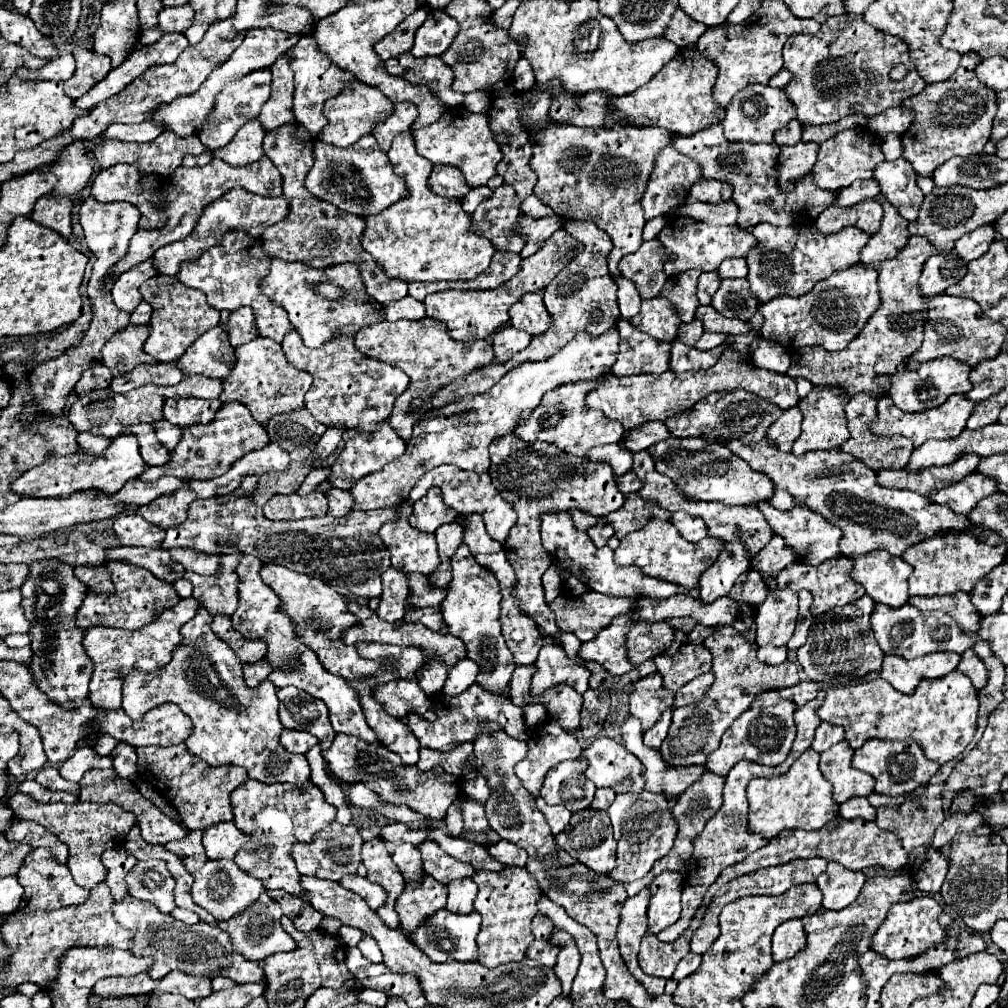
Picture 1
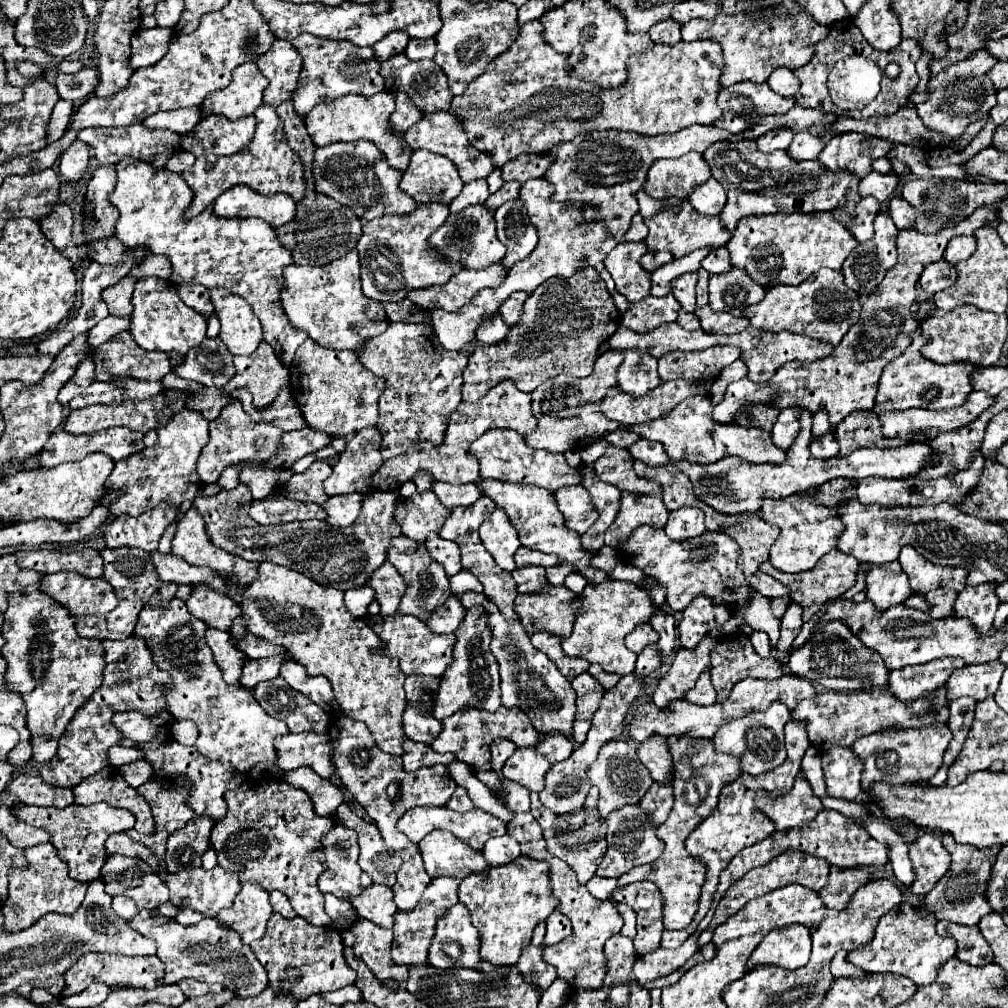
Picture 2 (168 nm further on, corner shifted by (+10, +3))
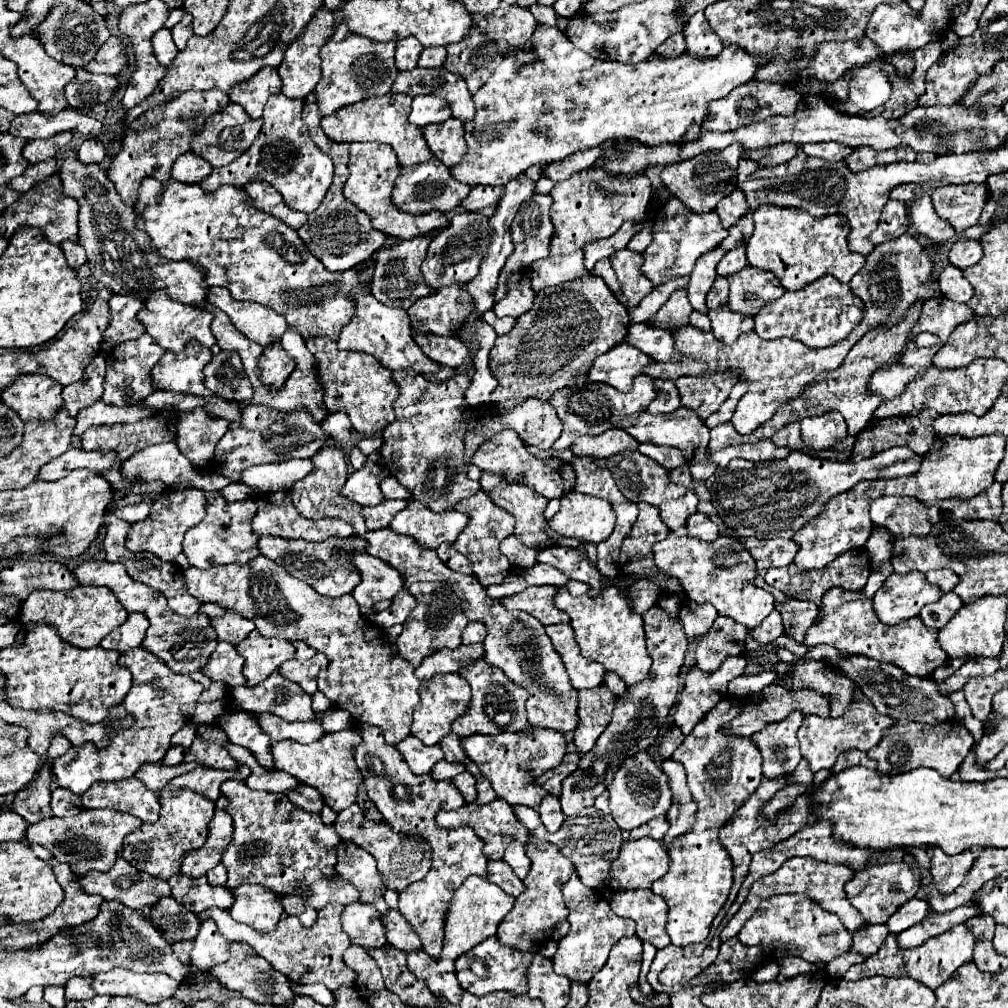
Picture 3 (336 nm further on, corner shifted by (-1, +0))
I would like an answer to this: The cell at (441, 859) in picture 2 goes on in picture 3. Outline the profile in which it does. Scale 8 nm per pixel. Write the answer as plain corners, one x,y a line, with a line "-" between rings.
488,861
488,881
498,885
508,895
520,895
524,891
522,881
512,873
506,861

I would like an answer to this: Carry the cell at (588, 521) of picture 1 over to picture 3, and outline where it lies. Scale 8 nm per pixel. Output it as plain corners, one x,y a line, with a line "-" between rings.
570,491
560,499
560,509
548,525
558,535
600,543
612,533
614,523
616,515
608,501

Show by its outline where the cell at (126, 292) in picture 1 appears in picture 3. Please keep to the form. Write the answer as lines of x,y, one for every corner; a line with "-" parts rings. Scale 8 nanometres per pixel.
112,295
110,299
112,319
104,331
104,341
112,345
120,345
130,339
138,339
144,333
144,325
136,319
138,311
142,309
142,299
130,295

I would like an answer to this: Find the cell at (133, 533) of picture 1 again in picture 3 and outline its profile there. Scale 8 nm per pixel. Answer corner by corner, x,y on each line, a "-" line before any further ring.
182,489
164,493
150,509
150,517
140,523
132,523
128,531
126,547
130,551
150,551
162,561
172,561
182,551
182,539
186,529
198,525
204,519
204,491
200,489

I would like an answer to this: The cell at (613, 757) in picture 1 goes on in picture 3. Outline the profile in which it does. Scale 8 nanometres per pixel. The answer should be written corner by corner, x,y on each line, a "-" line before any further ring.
640,751
634,757
626,757
622,761
612,783
608,785
608,793
610,793
610,809
612,809
614,821
622,831
636,829
644,821
666,815
672,801
672,793
664,771
650,759
646,751

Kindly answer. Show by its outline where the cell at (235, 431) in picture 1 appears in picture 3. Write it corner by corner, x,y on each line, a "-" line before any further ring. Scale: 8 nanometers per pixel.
246,405
240,411
240,421
228,427
228,433
218,441
210,469
222,477
228,477
234,483
240,483
242,471
258,463
278,463
286,459
310,459
326,443
328,435
320,429
320,423
312,415
298,407
292,413
270,411
260,405

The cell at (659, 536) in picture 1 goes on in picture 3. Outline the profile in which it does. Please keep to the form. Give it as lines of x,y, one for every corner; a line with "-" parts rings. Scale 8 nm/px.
670,533
664,541
658,541
652,547
652,553
656,567
662,573
678,577
688,599
696,601
698,605
710,603
720,615
728,615
748,629
756,629
774,611
774,595
754,585
754,559
734,537
720,535
712,543
704,543
688,535
678,537

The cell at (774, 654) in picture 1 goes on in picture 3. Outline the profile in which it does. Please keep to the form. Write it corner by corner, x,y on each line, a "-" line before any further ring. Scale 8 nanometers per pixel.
772,611
772,615
768,615
768,619
758,627
752,629
750,635
758,641
758,643
772,643
774,639
778,639
780,635
784,635
784,625
782,625
782,617
778,611

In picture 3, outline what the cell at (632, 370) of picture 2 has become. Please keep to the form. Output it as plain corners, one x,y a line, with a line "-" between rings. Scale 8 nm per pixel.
654,379
654,385
658,397
652,401
652,405
648,405
646,413
672,413
672,409
680,407
680,395
674,381

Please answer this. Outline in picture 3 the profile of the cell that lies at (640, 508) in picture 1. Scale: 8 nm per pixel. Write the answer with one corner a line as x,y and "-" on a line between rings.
638,503
640,515
630,531
630,535
622,541
620,549
620,571
636,573
636,575
658,575
662,573
652,559
652,545
662,541
670,529
660,521
660,513
654,505

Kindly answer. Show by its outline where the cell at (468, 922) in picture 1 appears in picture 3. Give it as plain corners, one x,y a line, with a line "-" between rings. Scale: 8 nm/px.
496,937
484,939
480,945
474,945
468,953
462,953
456,959
456,977
464,989
476,995
486,995
490,991
512,991
516,995
526,993
526,969
532,961
532,953
522,953
512,947
500,945

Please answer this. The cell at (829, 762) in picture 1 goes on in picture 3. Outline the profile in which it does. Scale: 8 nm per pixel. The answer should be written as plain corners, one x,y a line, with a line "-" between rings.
852,749
852,751
840,753
836,765
832,767
832,773
840,773
840,771
844,771
844,769
848,769
848,767
856,767
856,765
862,765
862,767
868,767
868,769
876,769
876,761
868,759
866,753

